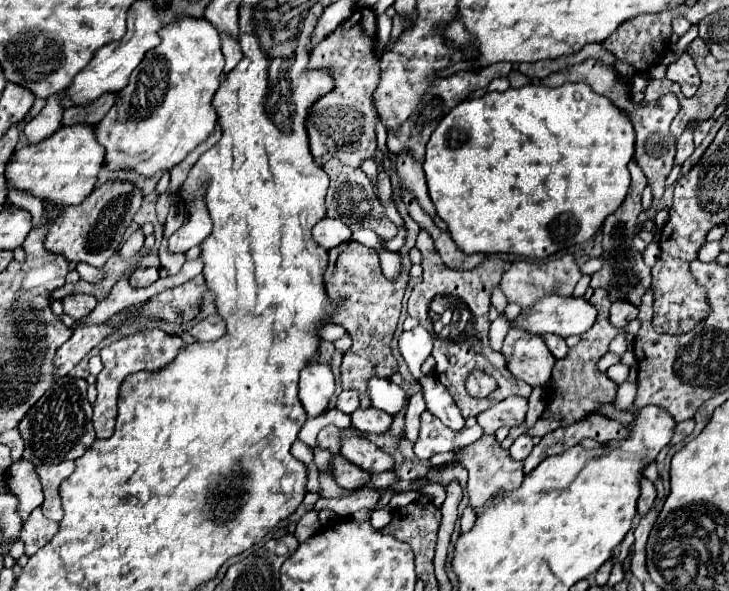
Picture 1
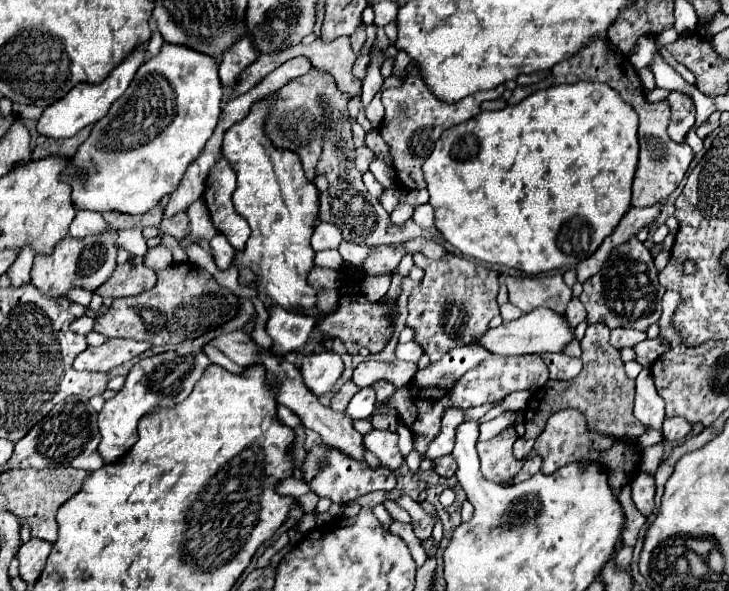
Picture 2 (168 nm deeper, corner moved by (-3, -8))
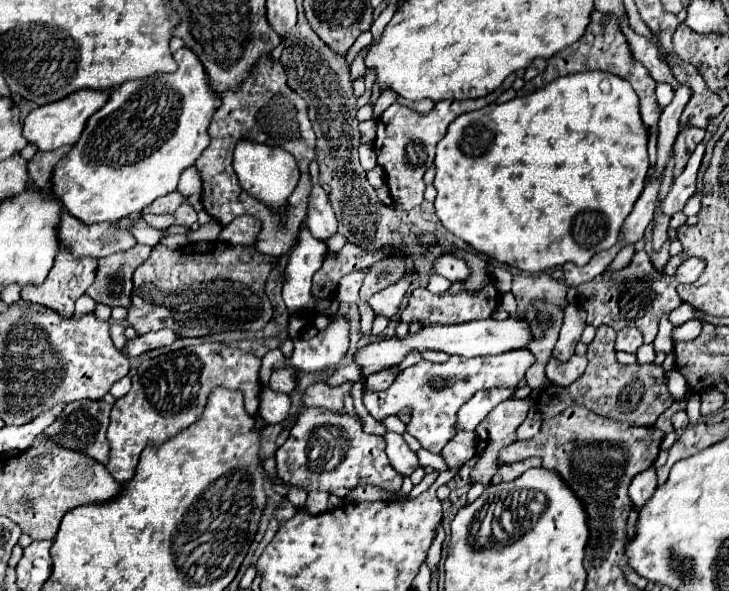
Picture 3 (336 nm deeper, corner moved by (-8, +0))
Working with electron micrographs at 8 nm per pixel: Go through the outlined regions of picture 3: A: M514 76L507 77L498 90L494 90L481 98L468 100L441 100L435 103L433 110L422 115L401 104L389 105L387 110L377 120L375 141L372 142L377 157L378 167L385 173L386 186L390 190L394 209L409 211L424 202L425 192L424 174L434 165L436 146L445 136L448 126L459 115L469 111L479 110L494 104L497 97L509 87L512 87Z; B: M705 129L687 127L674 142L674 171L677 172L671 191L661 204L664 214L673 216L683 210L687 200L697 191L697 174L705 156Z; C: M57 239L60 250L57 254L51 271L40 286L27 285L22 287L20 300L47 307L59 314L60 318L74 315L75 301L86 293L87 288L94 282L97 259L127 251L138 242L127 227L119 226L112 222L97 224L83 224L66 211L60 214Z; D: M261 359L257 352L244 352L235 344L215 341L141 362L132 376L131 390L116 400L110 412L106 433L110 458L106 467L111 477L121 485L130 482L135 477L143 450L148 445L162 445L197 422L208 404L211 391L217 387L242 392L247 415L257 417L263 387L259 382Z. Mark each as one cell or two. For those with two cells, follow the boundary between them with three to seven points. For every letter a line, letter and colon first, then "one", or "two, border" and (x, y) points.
A: one
B: two, border (701, 141), (694, 148), (682, 170), (677, 174)
C: two, border (60, 249), (66, 249), (78, 257), (91, 256), (96, 259)
D: one

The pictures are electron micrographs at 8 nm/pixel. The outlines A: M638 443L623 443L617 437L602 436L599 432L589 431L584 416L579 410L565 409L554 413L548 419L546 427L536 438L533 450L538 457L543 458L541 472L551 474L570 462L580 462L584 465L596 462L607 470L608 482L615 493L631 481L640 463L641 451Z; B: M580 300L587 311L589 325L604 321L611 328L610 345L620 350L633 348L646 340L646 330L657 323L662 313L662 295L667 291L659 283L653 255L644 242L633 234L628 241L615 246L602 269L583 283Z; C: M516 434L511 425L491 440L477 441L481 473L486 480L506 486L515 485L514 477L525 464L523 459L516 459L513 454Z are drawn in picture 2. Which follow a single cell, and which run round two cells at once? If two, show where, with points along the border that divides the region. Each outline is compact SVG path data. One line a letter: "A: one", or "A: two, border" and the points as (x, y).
A: one
B: two, border (611, 329), (629, 327), (641, 330), (644, 333)
C: one

